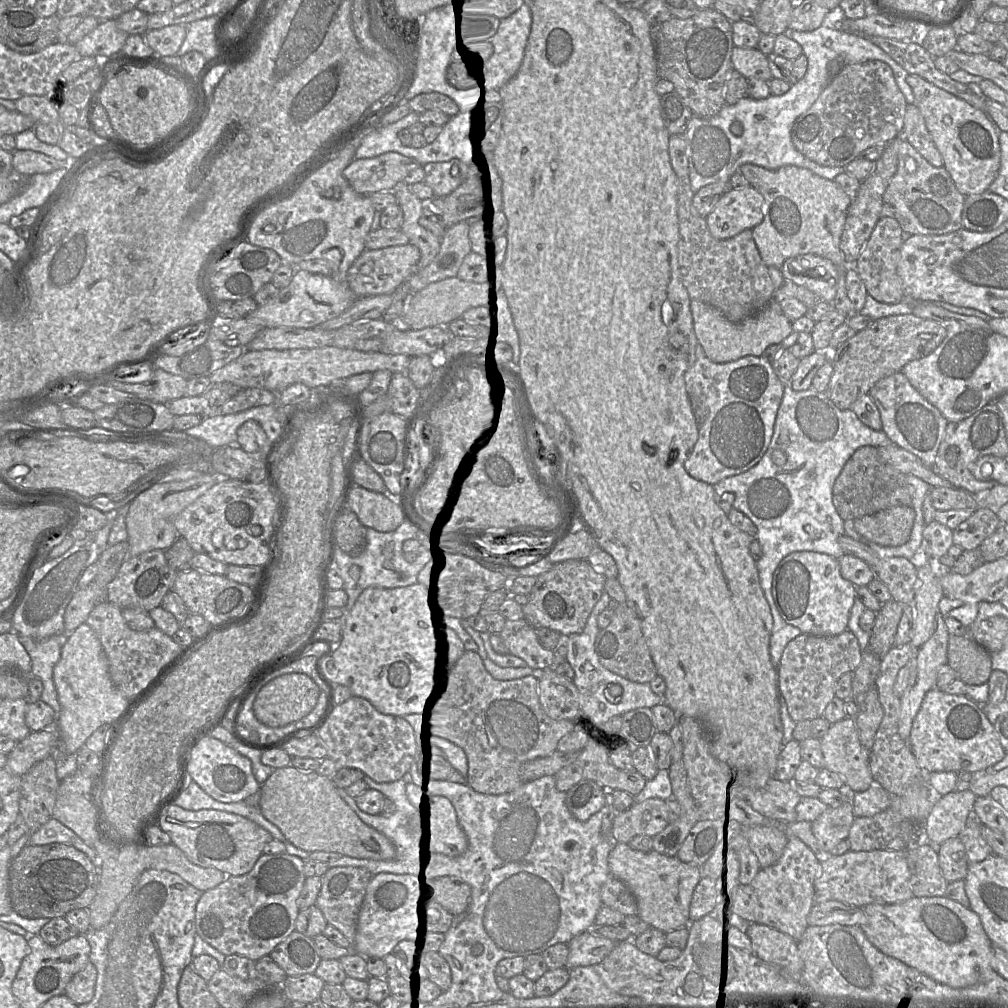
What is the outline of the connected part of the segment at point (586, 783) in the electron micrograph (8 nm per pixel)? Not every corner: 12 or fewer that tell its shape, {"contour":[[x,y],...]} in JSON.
{"contour":[[583,778],[566,793],[574,818],[588,820],[608,802],[608,792]]}

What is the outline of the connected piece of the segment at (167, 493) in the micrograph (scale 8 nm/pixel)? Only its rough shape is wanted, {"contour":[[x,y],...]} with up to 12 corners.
{"contour":[[221,477],[154,483],[129,504],[129,557],[167,550],[174,518]]}

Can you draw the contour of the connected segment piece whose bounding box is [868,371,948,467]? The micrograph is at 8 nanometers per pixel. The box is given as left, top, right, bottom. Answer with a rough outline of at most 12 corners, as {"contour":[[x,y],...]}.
{"contour":[[902,371],[868,394],[895,445],[934,467],[948,424]]}

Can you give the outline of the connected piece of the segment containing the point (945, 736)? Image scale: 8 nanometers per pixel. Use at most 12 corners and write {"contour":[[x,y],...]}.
{"contour":[[925,695],[908,744],[924,772],[975,773],[1006,754],[970,697]]}

